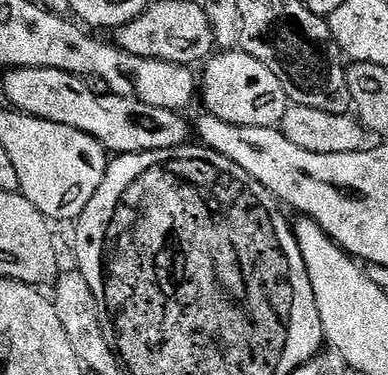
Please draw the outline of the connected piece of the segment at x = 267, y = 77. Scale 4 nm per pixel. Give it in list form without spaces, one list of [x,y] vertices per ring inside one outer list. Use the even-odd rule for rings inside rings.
[[[226,49],[218,54],[205,64],[206,72],[200,75],[200,103],[202,99],[206,106],[203,108],[237,127],[278,127],[288,106],[282,79],[247,51]]]

